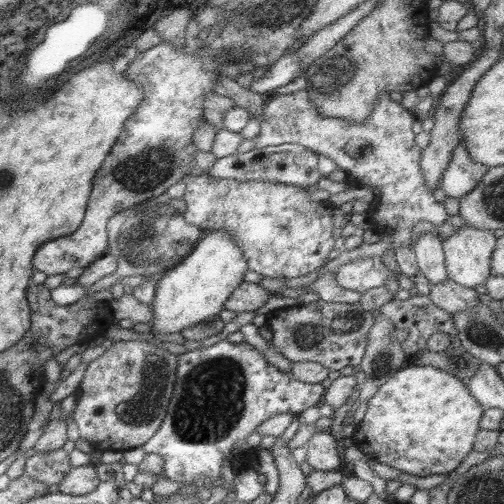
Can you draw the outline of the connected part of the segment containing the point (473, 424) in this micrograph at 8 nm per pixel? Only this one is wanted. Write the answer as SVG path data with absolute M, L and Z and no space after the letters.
M408 364L405 368L399 367L383 384L380 384L375 391L375 394L366 400L367 408L365 409L364 417L360 420L352 433L349 443L356 445L356 447L363 452L371 460L386 464L389 468L395 468L399 472L409 474L417 477L425 477L433 474L449 475L459 463L465 458L468 452L473 450L473 443L475 442L476 432L480 429L478 425L479 419L483 414L485 408L481 406L467 390L466 383L461 382L456 376L446 373L444 370L439 370L434 366L419 366Z

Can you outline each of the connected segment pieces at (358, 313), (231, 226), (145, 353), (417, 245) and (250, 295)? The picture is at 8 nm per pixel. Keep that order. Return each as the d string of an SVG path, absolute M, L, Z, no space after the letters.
M313 302L274 310L267 315L265 324L271 328L272 344L276 352L290 362L318 362L329 370L339 370L343 366L353 367L360 363L364 355L367 334L373 326L374 315L363 310L359 302Z
M205 173L200 175L185 175L182 178L182 182L185 184L185 193L182 196L183 203L185 203L185 210L182 214L182 218L187 225L193 225L199 227L199 231L203 231L203 234L225 231L229 233L229 237L237 242L239 245L239 251L243 253L245 261L247 261L247 269L251 270L263 277L269 276L269 278L295 278L309 274L317 269L320 269L327 262L327 255L333 249L333 206L328 201L313 202L309 198L309 193L303 190L303 187L291 186L289 184L281 184L281 182L259 182L257 180L245 180L245 182L239 182L239 180L231 180L228 178L215 178L212 176L206 176Z
M131 340L106 344L103 354L87 363L75 392L76 407L72 419L78 428L78 438L101 451L115 452L140 447L153 436L167 413L176 364L177 355L151 343Z
M425 232L411 244L417 269L421 271L429 285L448 279L442 252L442 238Z
M242 282L223 303L223 309L232 310L237 314L247 314L263 306L271 294L257 283Z

